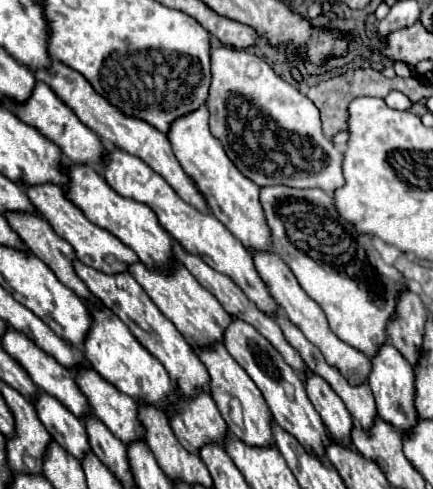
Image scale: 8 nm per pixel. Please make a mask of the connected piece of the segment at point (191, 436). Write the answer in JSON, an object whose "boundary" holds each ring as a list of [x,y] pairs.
{"boundary":[[[206,391],[204,395],[196,395],[196,399],[184,399],[184,395],[180,395],[180,411],[172,415],[170,427],[190,453],[198,453],[208,441],[222,443],[222,437],[228,431],[216,403]]]}

